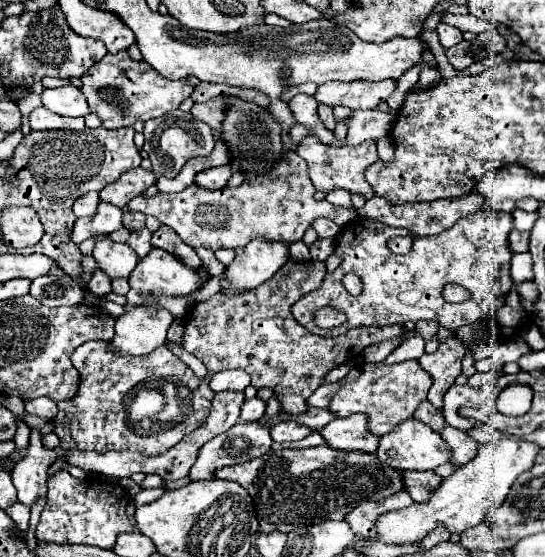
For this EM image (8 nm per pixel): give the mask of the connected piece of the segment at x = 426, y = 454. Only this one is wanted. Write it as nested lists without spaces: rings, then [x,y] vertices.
[[[411,418],[397,424],[391,434],[381,436],[375,454],[383,464],[395,470],[435,470],[437,466],[449,462],[449,444],[445,444],[445,440],[433,428]]]

